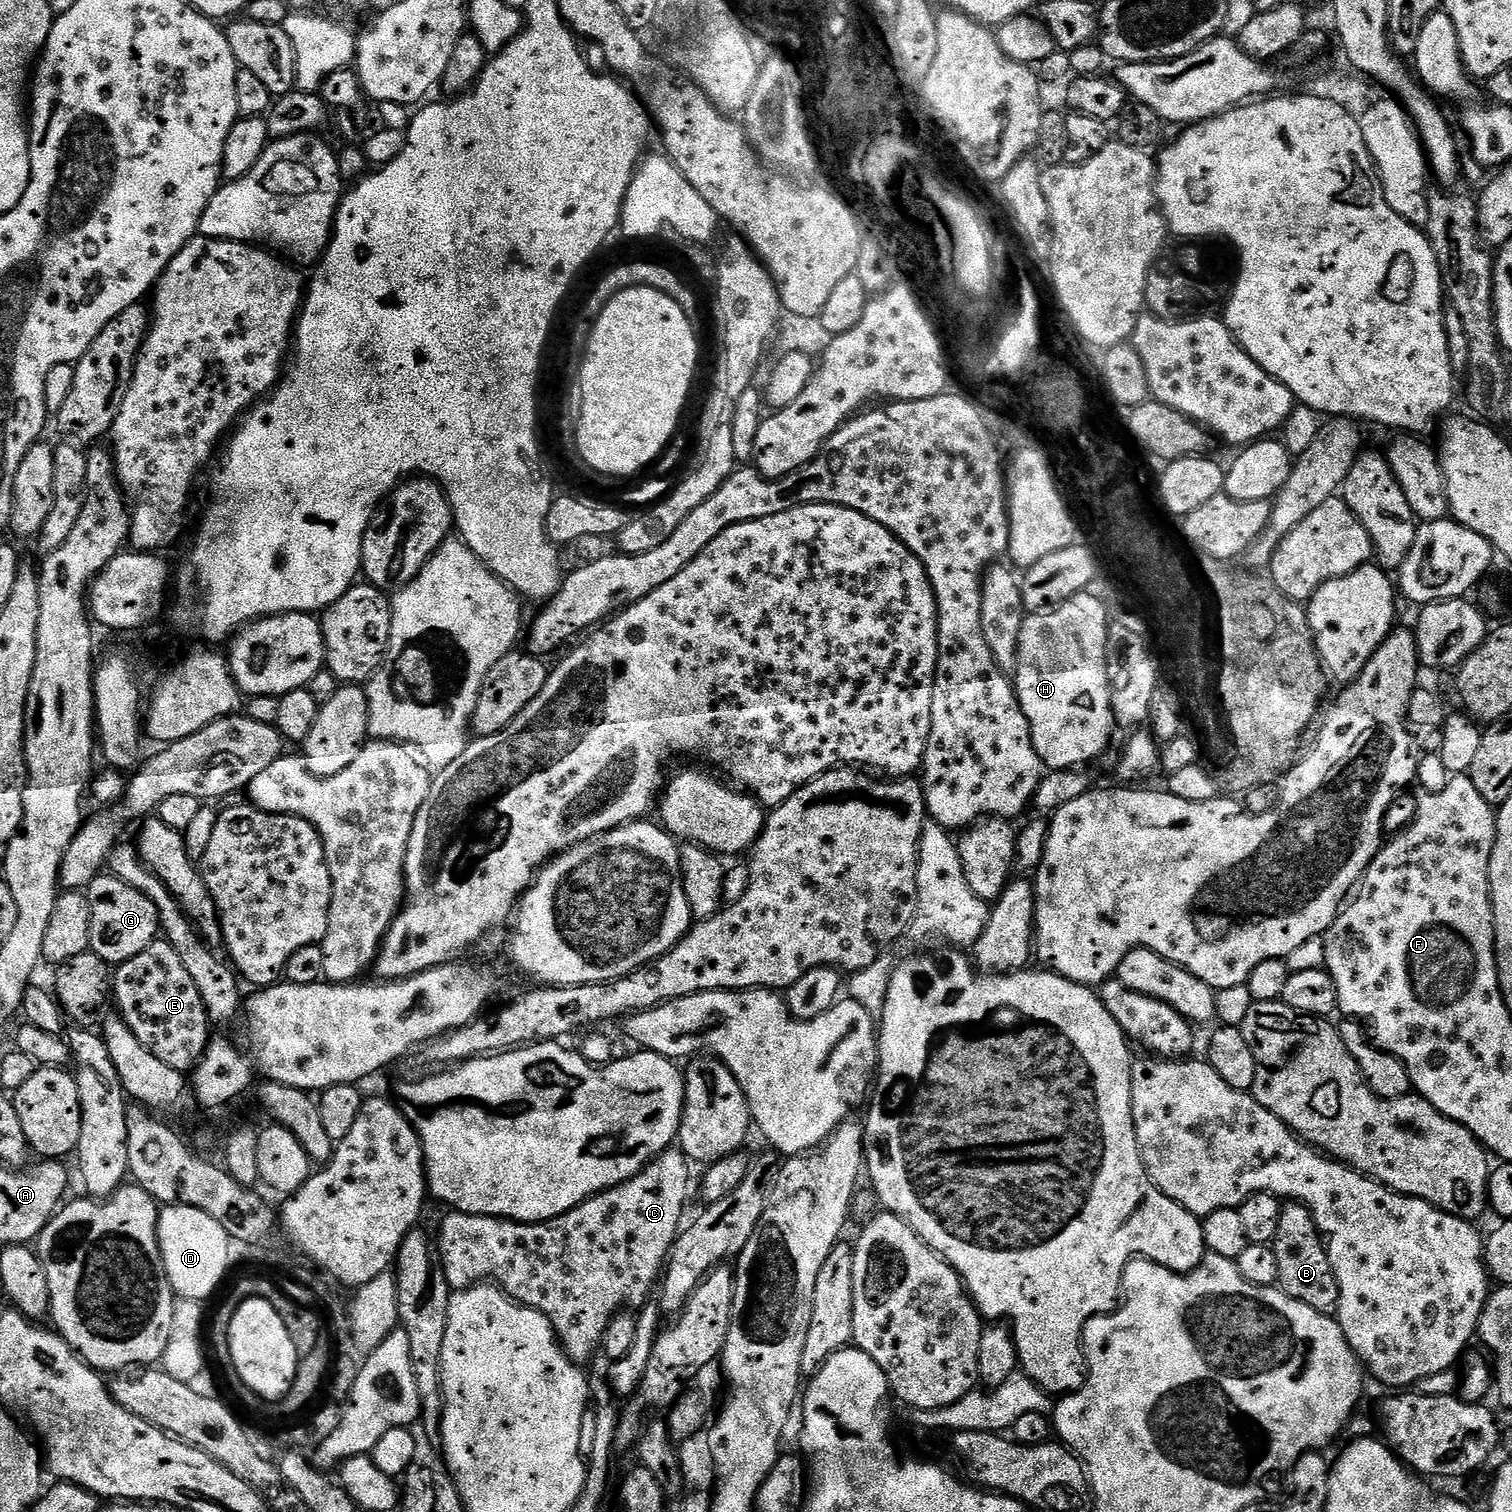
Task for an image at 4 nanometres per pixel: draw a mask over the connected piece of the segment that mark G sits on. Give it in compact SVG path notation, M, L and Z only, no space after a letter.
M101 874L86 889L92 915L91 951L98 953L107 964L119 966L134 954L142 954L161 935L160 915L154 902L144 892L111 874Z

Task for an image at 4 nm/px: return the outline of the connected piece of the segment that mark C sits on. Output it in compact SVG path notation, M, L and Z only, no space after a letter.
M679 1150L666 1151L661 1156L657 1156L652 1163L646 1165L633 1180L627 1180L618 1186L607 1188L605 1192L591 1196L590 1199L582 1202L574 1210L570 1210L553 1220L547 1220L545 1224L520 1224L517 1220L505 1220L503 1216L479 1216L478 1214L466 1214L455 1210L449 1211L447 1213L449 1216L440 1224L440 1236L438 1232L440 1261L444 1267L446 1282L453 1290L459 1290L473 1288L476 1284L483 1284L491 1280L495 1281L511 1300L516 1301L517 1304L524 1304L528 1308L538 1310L543 1316L547 1316L552 1321L552 1328L556 1331L556 1339L560 1341L560 1347L563 1348L564 1353L572 1360L585 1362L584 1360L590 1359L595 1352L597 1355L601 1351L607 1327L610 1326L610 1322L617 1312L621 1311L622 1306L639 1310L653 1295L654 1289L661 1279L662 1269L665 1267L668 1254L672 1250L672 1244L682 1231L680 1219L684 1216L684 1203L688 1200L688 1167L690 1167L690 1161L683 1152Z

